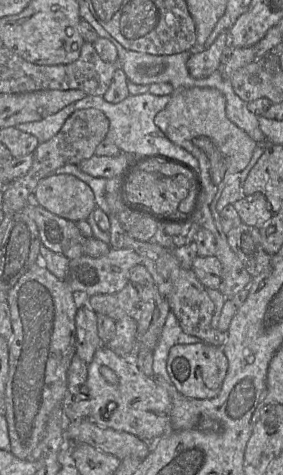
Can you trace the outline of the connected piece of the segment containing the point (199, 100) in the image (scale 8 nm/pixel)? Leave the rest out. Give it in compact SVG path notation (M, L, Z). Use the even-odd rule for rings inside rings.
M185 87L173 90L169 103L155 116L154 121L171 142L190 152L198 162L204 186L198 220L200 226L209 230L215 238L215 256L222 268L222 281L218 290L226 298L230 298L248 288L253 277L228 244L216 205L232 176L247 167L258 143L228 119L225 97L215 88Z

